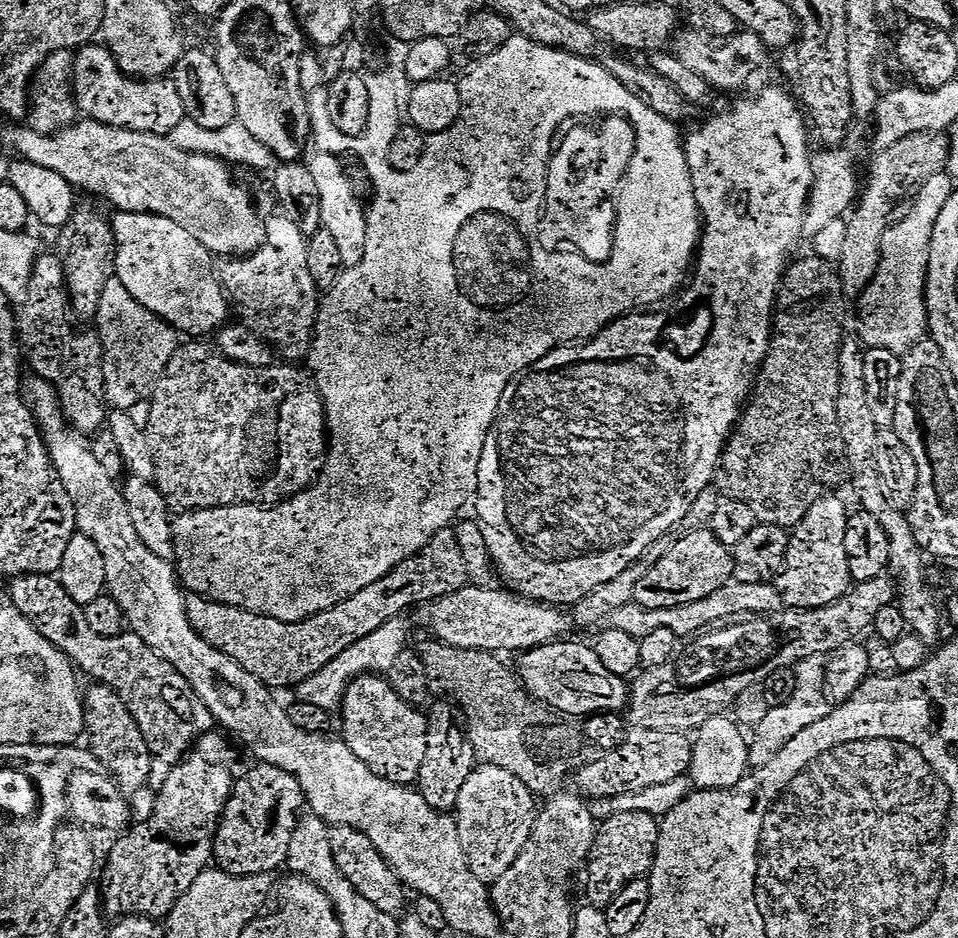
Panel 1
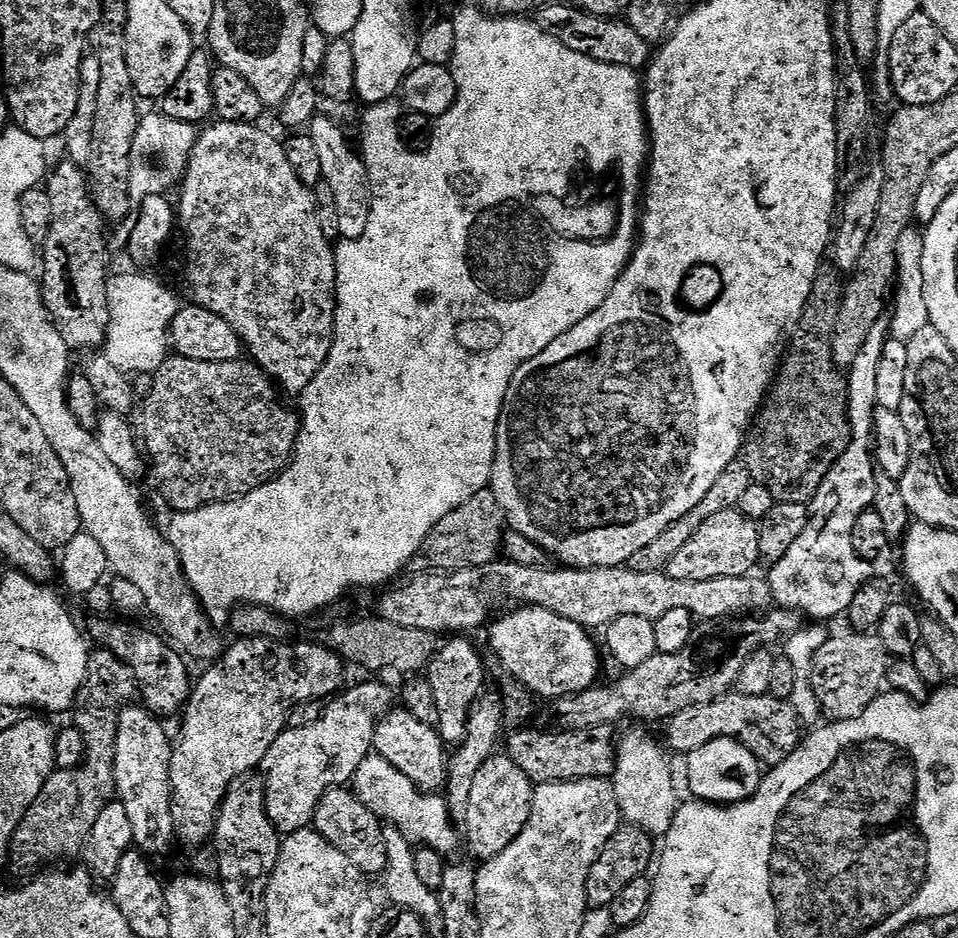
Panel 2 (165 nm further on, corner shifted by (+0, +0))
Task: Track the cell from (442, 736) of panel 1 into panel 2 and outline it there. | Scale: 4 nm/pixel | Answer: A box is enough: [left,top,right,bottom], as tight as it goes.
[426,634,485,746]

